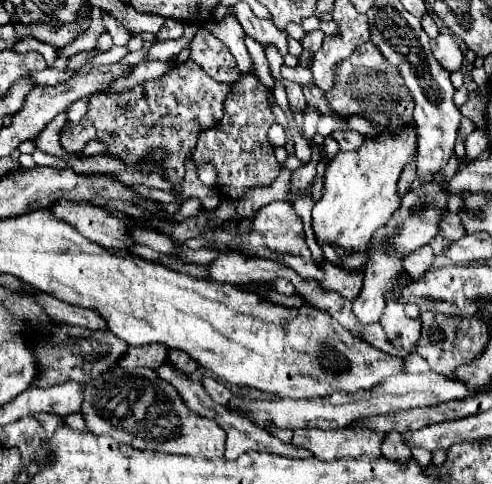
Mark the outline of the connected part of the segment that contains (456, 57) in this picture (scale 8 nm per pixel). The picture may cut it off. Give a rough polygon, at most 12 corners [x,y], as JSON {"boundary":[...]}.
{"boundary":[[450,33],[432,41],[438,63],[454,73],[462,67],[464,55]]}

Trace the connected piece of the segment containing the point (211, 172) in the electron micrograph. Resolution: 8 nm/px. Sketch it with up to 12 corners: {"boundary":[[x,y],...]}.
{"boundary":[[196,163],[198,179],[208,187],[216,181],[214,165]]}

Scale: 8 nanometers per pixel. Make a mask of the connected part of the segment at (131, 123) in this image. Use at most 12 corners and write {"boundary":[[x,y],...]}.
{"boundary":[[186,61],[132,91],[92,95],[68,153],[106,143],[126,163],[168,151],[182,183],[230,83]]}

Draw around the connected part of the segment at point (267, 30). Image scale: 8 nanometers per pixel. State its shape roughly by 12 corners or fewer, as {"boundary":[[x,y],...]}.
{"boundary":[[248,3],[218,7],[214,17],[234,13],[244,33],[262,45],[288,53],[286,31],[258,19]]}

